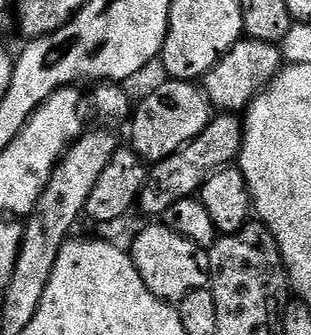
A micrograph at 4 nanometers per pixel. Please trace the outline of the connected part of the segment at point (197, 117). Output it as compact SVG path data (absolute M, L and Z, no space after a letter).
M170 78L164 79L164 81L164 84L157 85L140 104L136 103L134 105L133 115L130 117L130 120L132 120L129 144L144 162L154 162L169 158L169 154L181 150L190 140L196 140L201 134L201 130L205 130L205 126L209 126L213 115L211 99L198 83Z

